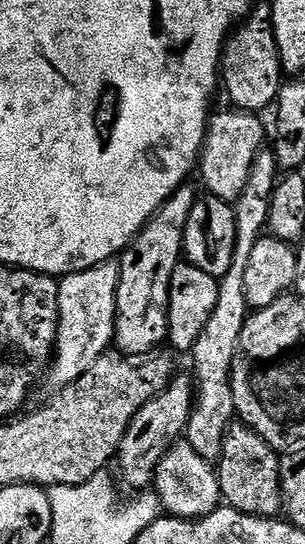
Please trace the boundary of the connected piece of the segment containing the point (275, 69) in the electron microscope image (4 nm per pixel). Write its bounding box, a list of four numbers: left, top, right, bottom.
[222,26,286,114]

